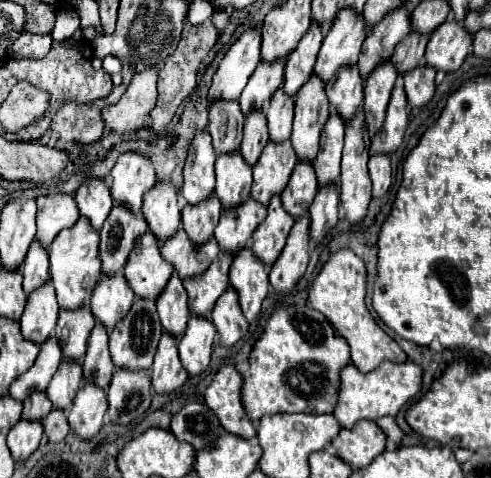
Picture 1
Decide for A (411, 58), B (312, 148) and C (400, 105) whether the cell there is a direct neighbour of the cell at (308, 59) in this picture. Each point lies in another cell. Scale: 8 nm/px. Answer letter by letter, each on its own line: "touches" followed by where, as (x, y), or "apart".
A: apart
B: touches (303, 85)
C: apart

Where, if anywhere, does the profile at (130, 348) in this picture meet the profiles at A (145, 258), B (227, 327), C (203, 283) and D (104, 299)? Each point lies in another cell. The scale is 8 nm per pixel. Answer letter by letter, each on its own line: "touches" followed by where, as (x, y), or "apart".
A: touches (145, 299)
B: apart
C: apart
D: touches (125, 317)

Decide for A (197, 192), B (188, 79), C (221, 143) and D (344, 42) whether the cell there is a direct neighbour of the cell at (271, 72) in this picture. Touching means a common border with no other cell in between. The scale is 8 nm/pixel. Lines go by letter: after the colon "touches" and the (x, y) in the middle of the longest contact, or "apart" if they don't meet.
A: apart
B: apart
C: touches (241, 109)
D: apart

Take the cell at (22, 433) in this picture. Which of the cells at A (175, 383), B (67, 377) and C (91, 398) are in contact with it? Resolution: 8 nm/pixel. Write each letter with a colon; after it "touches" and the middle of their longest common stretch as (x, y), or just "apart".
A: apart
B: apart
C: apart

